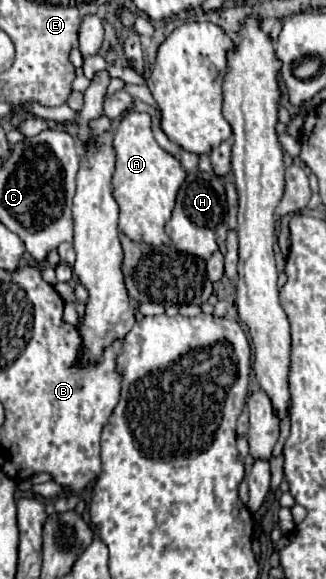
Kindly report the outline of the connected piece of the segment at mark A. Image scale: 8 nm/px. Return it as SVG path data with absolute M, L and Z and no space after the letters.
M130 110L122 116L122 122L114 134L116 172L112 176L112 190L114 200L120 206L120 232L124 232L134 242L162 246L168 244L164 224L172 214L178 188L186 178L186 170L172 154L158 146L150 126L150 114L146 112Z

